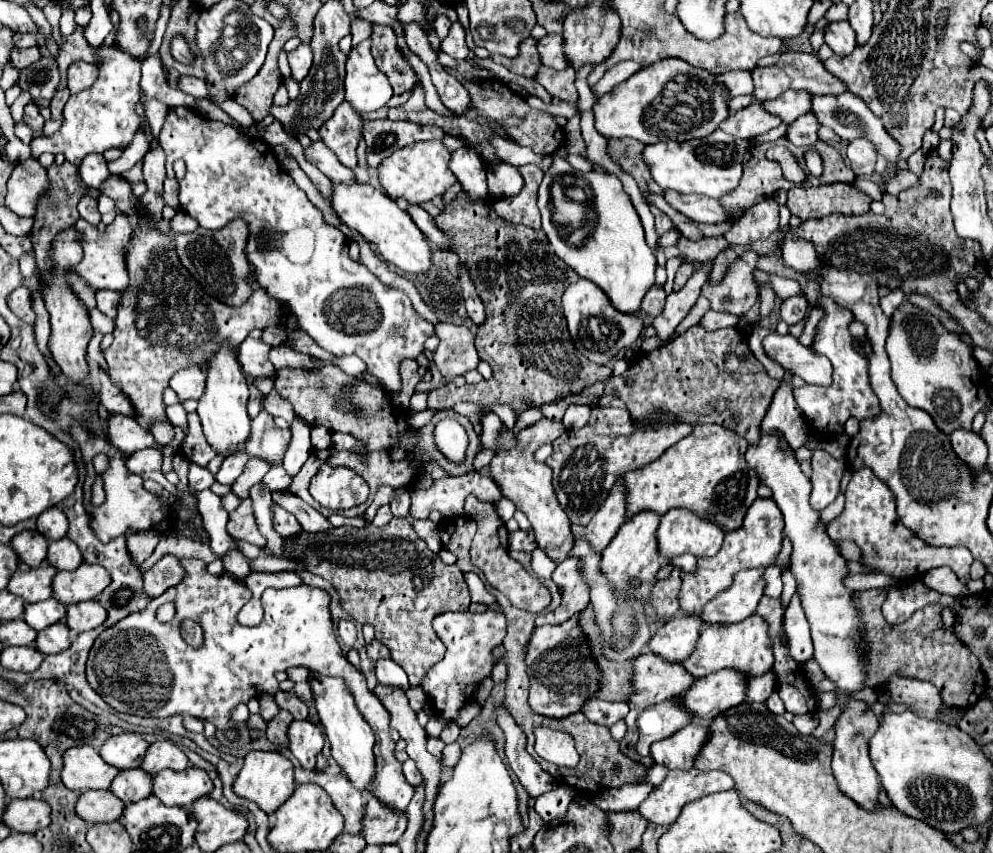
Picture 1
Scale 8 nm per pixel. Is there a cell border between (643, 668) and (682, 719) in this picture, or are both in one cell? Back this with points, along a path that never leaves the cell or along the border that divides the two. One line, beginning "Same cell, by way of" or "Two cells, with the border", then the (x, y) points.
Two cells, with the border (636, 748), (639, 741), (637, 718), (648, 707), (661, 703), (674, 695), (680, 695)

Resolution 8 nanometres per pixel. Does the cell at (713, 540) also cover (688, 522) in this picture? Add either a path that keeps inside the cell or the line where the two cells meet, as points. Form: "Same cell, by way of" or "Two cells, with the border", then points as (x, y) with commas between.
Same cell, by way of (690, 538)

